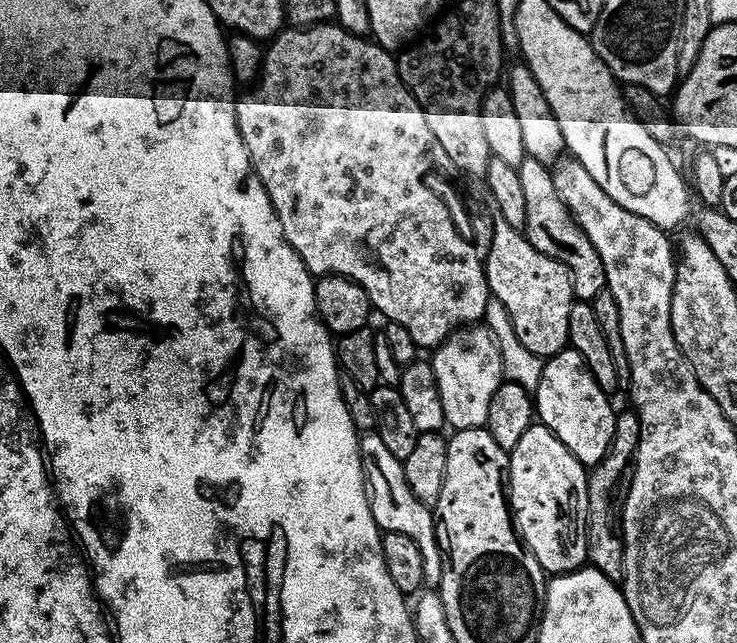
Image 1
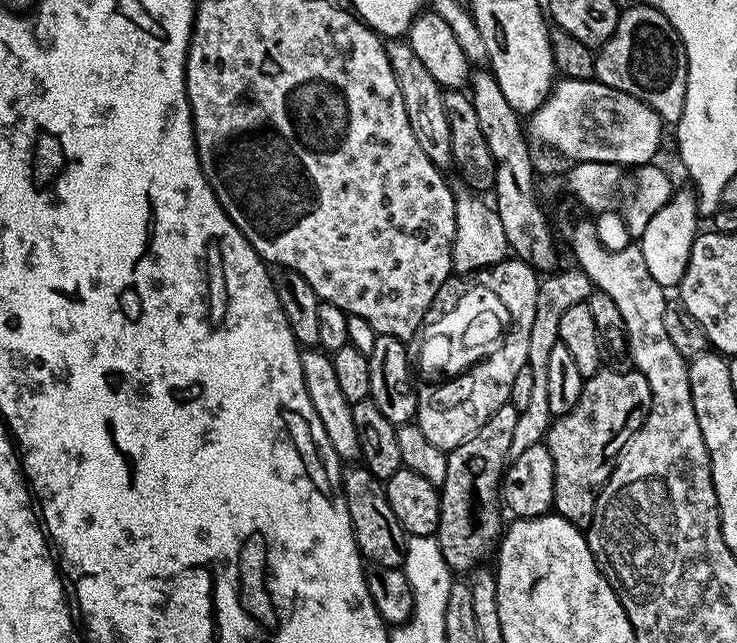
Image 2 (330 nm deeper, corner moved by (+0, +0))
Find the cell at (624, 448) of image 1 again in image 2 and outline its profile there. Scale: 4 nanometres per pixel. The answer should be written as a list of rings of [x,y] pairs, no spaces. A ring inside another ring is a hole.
[[[604,366],[585,379],[574,410],[555,417],[546,437],[550,458],[553,459],[552,508],[555,515],[566,518],[581,530],[591,526],[600,491],[604,489],[604,455],[608,452],[608,443],[618,439],[620,432],[637,432],[644,425],[651,405],[650,382],[646,382],[641,372],[619,372],[616,368]]]

